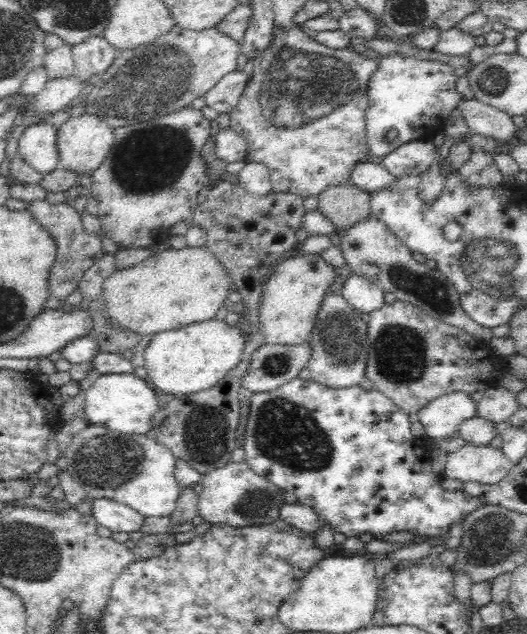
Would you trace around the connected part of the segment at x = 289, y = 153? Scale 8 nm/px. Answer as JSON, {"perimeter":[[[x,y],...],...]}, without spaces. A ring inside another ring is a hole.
{"perimeter":[[[274,26],[272,36],[273,39],[267,49],[258,58],[254,59],[253,75],[247,80],[243,88],[239,103],[235,106],[235,111],[229,113],[229,126],[236,133],[243,135],[245,139],[245,160],[263,163],[268,168],[272,190],[279,193],[295,193],[301,195],[304,199],[307,197],[317,198],[327,187],[351,183],[353,169],[359,163],[365,163],[371,159],[368,140],[366,139],[366,110],[369,105],[367,87],[371,75],[379,65],[379,58],[370,59],[365,53],[361,54],[352,50],[351,46],[343,49],[331,49],[319,43],[314,37],[307,36],[296,27],[285,31]]]}

